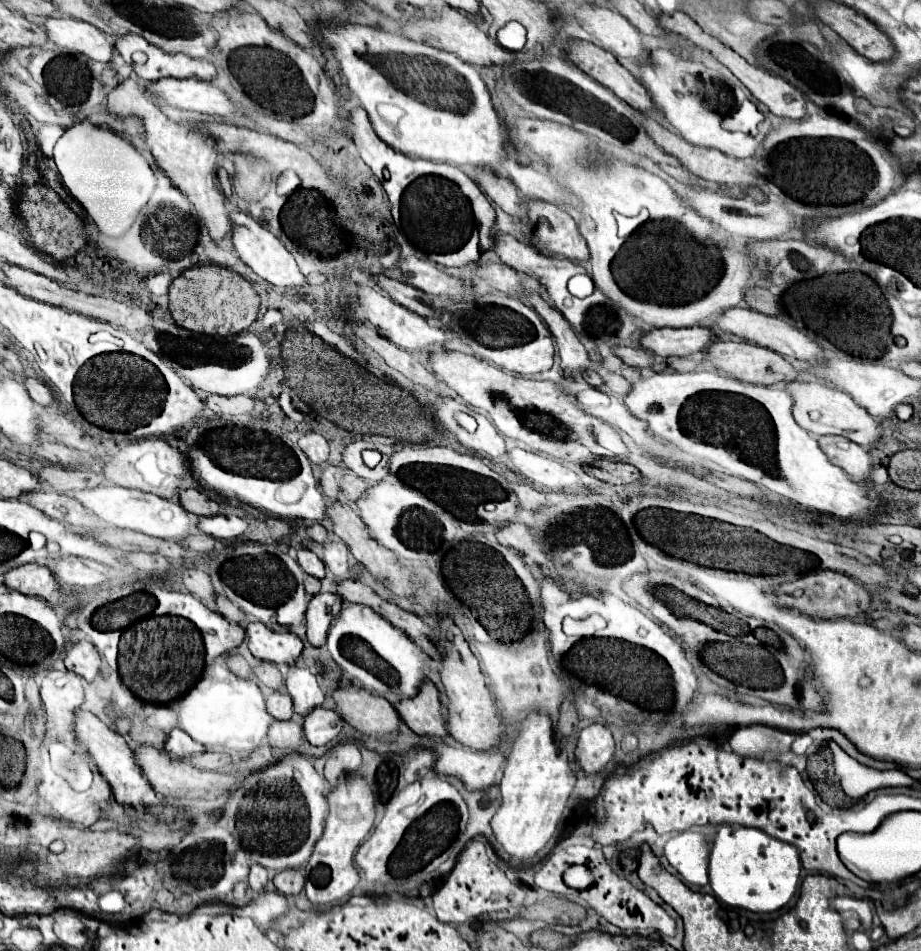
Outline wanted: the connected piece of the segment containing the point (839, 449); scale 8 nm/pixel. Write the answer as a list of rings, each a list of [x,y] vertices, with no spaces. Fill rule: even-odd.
[[[819,437],[819,447],[823,447],[823,453],[831,459],[831,463],[841,467],[849,477],[857,481],[869,479],[873,461],[861,445],[855,445],[845,437]]]

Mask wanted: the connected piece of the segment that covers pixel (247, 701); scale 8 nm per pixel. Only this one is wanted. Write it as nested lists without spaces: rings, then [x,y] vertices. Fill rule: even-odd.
[[[213,659],[207,663],[203,679],[199,679],[199,683],[183,699],[179,699],[177,707],[179,705],[181,711],[177,717],[177,727],[183,729],[193,741],[207,747],[221,745],[235,751],[253,751],[263,743],[269,725],[273,723],[273,717],[265,709],[265,697],[261,689],[253,681],[233,675],[223,659]]]

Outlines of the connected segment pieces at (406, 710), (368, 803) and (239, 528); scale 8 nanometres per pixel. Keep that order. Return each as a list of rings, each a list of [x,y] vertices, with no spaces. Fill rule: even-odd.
[[[431,681],[423,685],[423,691],[415,695],[415,699],[407,699],[399,703],[397,711],[401,719],[417,735],[429,735],[429,737],[441,737],[441,739],[447,737],[441,697]]]
[[[359,775],[341,779],[339,785],[327,793],[329,817],[325,821],[323,837],[317,841],[315,851],[305,865],[305,893],[315,905],[333,905],[339,899],[351,895],[359,881],[359,871],[353,865],[353,857],[361,841],[367,837],[375,819],[375,785],[365,783]]]
[[[225,515],[203,517],[199,521],[199,529],[207,535],[213,535],[215,539],[237,539],[247,531],[247,527],[249,523],[245,519],[225,517]]]

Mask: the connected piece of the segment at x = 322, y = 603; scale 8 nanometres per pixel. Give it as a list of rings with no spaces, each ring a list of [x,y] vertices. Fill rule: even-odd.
[[[319,593],[309,601],[307,639],[313,647],[323,647],[331,619],[339,613],[341,599],[335,593]]]

